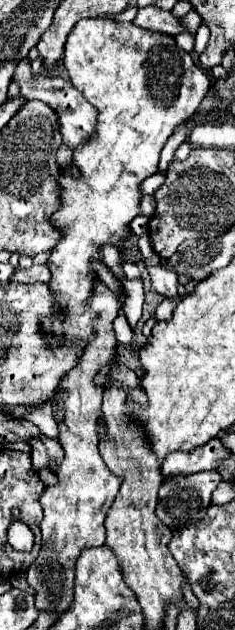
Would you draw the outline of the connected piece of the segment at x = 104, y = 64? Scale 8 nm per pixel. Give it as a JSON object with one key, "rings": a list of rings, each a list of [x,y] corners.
{"rings":[[[102,17],[102,19],[82,19],[82,21],[78,21],[76,27],[72,29],[72,33],[68,35],[62,63],[64,63],[64,67],[68,69],[70,83],[72,83],[80,93],[84,93],[84,97],[88,97],[88,101],[98,109],[98,119],[96,119],[96,131],[94,131],[94,135],[92,135],[88,141],[84,141],[82,145],[78,145],[78,147],[74,149],[74,157],[72,157],[72,161],[70,161],[70,167],[76,167],[76,169],[78,169],[78,177],[72,177],[72,175],[70,175],[70,167],[68,167],[68,169],[62,169],[60,175],[58,175],[58,185],[60,185],[60,209],[58,209],[56,213],[52,213],[52,217],[50,217],[52,227],[58,229],[58,231],[62,233],[62,237],[60,237],[60,241],[56,243],[56,247],[52,249],[52,253],[50,253],[50,257],[48,257],[48,261],[46,261],[46,265],[50,267],[50,273],[52,273],[52,279],[48,281],[48,289],[50,289],[50,293],[52,293],[52,297],[54,297],[56,315],[52,315],[52,317],[40,321],[40,323],[42,323],[42,333],[48,333],[48,335],[52,335],[52,337],[66,337],[68,341],[82,339],[86,345],[82,347],[82,357],[80,357],[78,365],[72,367],[68,373],[64,373],[64,377],[60,379],[60,383],[58,383],[58,387],[56,387],[56,403],[60,405],[60,409],[58,409],[58,413],[56,413],[56,421],[58,421],[58,425],[60,425],[60,423],[66,425],[66,431],[60,431],[60,433],[58,433],[58,443],[60,443],[62,449],[64,449],[64,459],[62,459],[60,463],[50,463],[50,469],[56,473],[58,483],[46,487],[46,491],[44,491],[42,497],[40,497],[40,503],[42,503],[42,507],[44,507],[44,519],[42,519],[42,523],[40,523],[40,529],[42,529],[42,549],[40,549],[38,561],[34,561],[34,563],[30,565],[30,571],[26,573],[26,575],[28,575],[30,587],[36,589],[36,595],[34,595],[36,607],[38,607],[38,609],[46,609],[46,611],[62,611],[62,605],[70,605],[70,603],[72,603],[70,593],[60,591],[60,589],[74,589],[74,567],[76,567],[76,561],[78,561],[78,555],[82,553],[82,549],[86,549],[86,547],[100,547],[100,545],[104,543],[104,539],[106,539],[104,517],[106,517],[106,511],[108,511],[110,503],[114,501],[114,495],[118,493],[118,487],[120,487],[120,479],[106,467],[106,463],[104,463],[104,459],[102,459],[102,455],[100,455],[100,451],[98,451],[98,443],[100,443],[98,427],[102,425],[102,393],[104,393],[106,387],[100,385],[100,383],[96,383],[94,377],[100,375],[106,367],[110,369],[110,365],[116,363],[116,347],[118,347],[118,341],[116,341],[116,335],[114,335],[112,321],[114,321],[114,319],[118,317],[118,313],[122,311],[124,301],[126,301],[126,293],[124,293],[124,289],[120,289],[120,291],[122,291],[120,295],[114,293],[114,291],[110,291],[110,289],[100,281],[98,273],[96,273],[94,267],[92,267],[92,261],[102,261],[100,249],[102,249],[104,245],[114,245],[114,247],[118,247],[118,249],[120,249],[120,261],[122,261],[122,263],[128,261],[128,259],[132,259],[132,257],[142,257],[136,239],[130,239],[132,233],[130,233],[130,227],[128,227],[130,221],[132,221],[134,217],[140,215],[140,201],[142,201],[142,189],[140,189],[140,185],[142,185],[142,181],[144,181],[146,177],[158,173],[160,151],[162,151],[164,143],[168,141],[170,133],[174,133],[174,129],[176,129],[182,121],[186,121],[190,115],[194,115],[194,113],[198,111],[200,101],[206,97],[206,93],[208,93],[208,89],[210,89],[210,79],[206,77],[206,73],[204,73],[200,67],[196,67],[196,63],[192,61],[190,53],[182,51],[182,49],[174,43],[174,39],[172,39],[170,35],[164,35],[164,33],[152,33],[152,31],[140,29],[140,27],[136,27],[134,23],[116,23],[116,21],[110,19],[110,17]]]}

